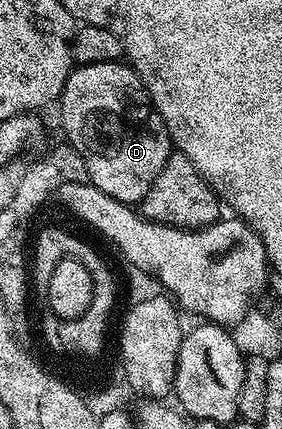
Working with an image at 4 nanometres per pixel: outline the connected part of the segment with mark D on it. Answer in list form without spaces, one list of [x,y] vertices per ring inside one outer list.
[[[116,60],[74,67],[61,91],[59,107],[61,124],[65,127],[64,139],[75,146],[79,154],[83,154],[83,162],[87,162],[89,183],[119,202],[130,206],[140,205],[147,190],[151,190],[155,178],[159,178],[159,170],[163,170],[175,145],[136,69],[128,63]]]

